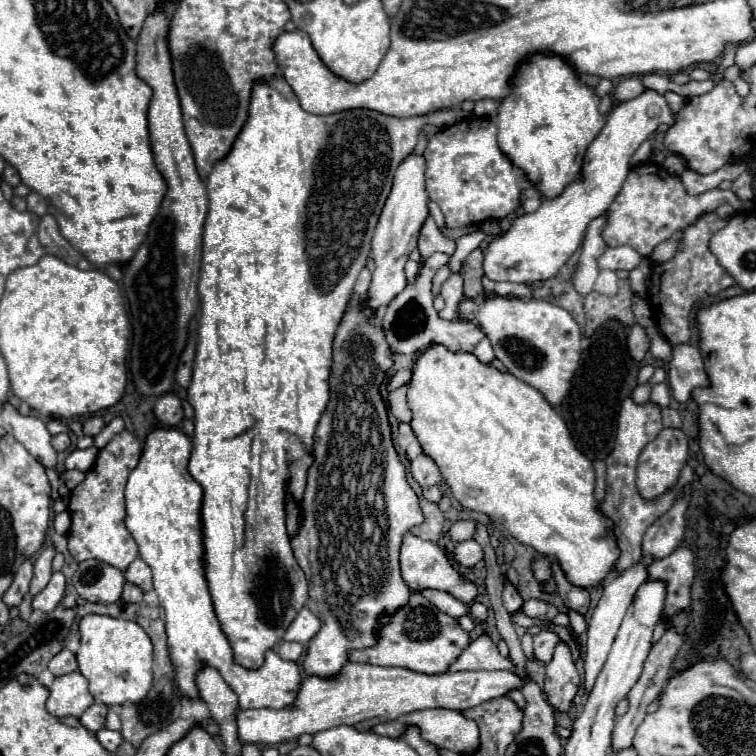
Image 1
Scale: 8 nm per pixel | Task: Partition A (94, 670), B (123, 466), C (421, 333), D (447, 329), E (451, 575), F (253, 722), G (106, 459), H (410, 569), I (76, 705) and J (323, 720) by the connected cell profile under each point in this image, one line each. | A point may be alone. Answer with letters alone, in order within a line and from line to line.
A
B G
C D
E H
F J
I

